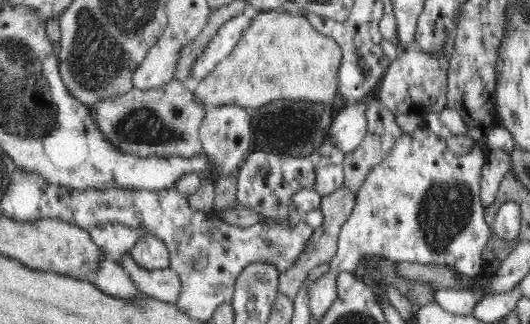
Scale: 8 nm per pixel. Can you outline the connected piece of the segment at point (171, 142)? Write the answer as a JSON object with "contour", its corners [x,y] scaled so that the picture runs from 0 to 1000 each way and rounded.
{"contour":[[[336,247],[274,278],[251,269],[242,287],[175,321],[172,336],[187,401],[230,472],[257,485],[358,488],[383,466],[375,386],[385,367],[389,330]]]}

